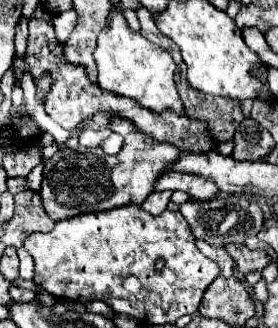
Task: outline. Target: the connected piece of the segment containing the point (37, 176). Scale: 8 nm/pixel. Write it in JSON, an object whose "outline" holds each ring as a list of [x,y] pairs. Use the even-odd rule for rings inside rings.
{"outline":[[[39,164],[39,166],[35,166],[35,168],[31,170],[31,174],[27,176],[27,186],[29,186],[29,190],[39,192],[39,188],[41,188],[41,174],[43,174],[43,164]]]}

